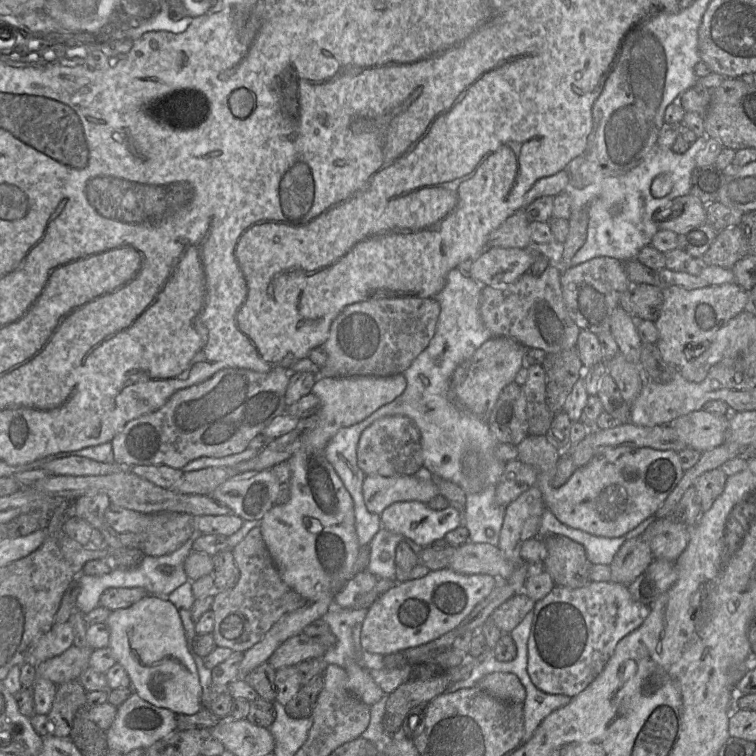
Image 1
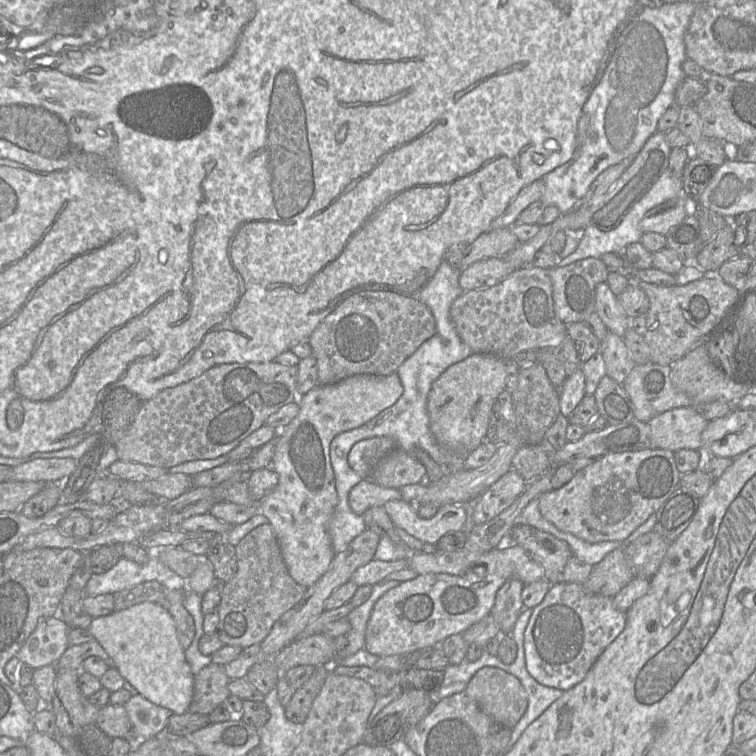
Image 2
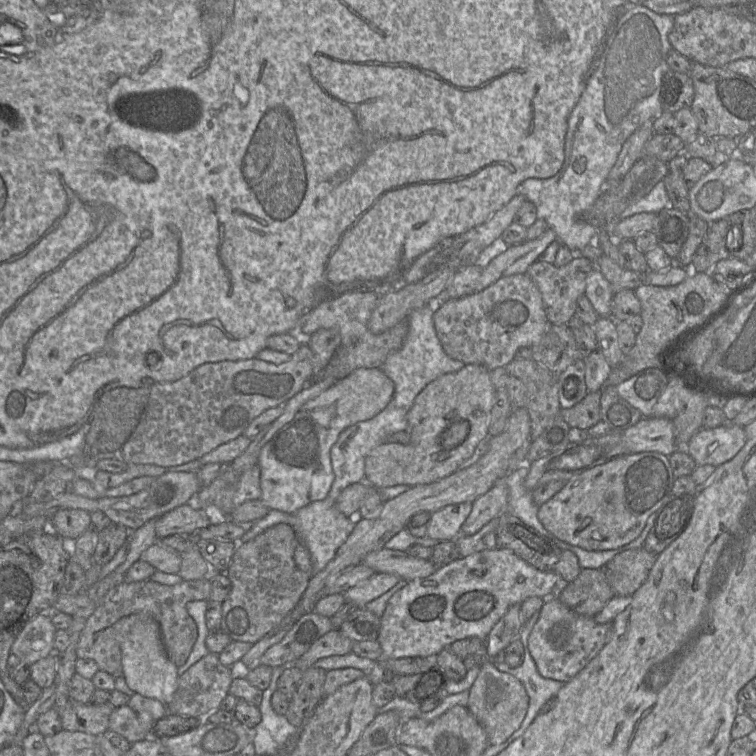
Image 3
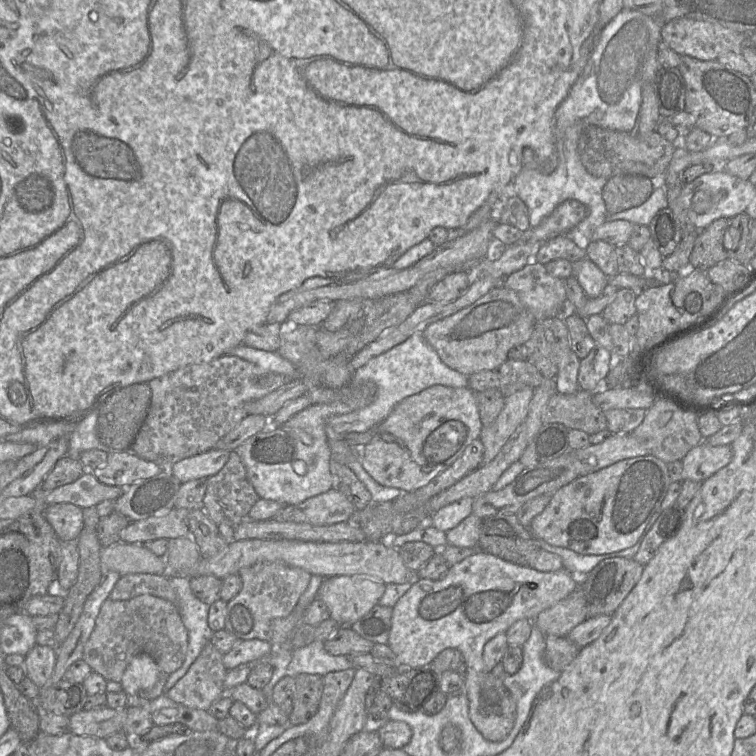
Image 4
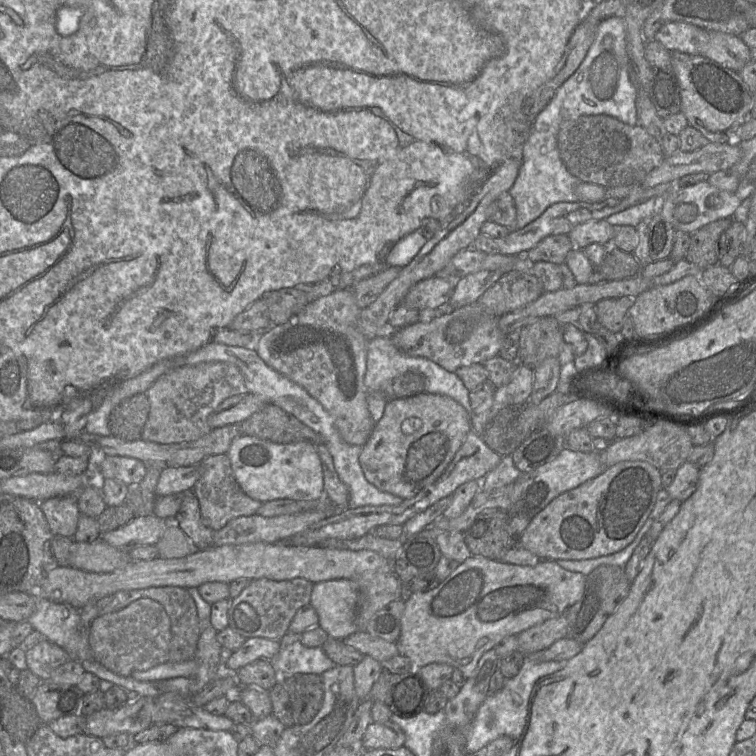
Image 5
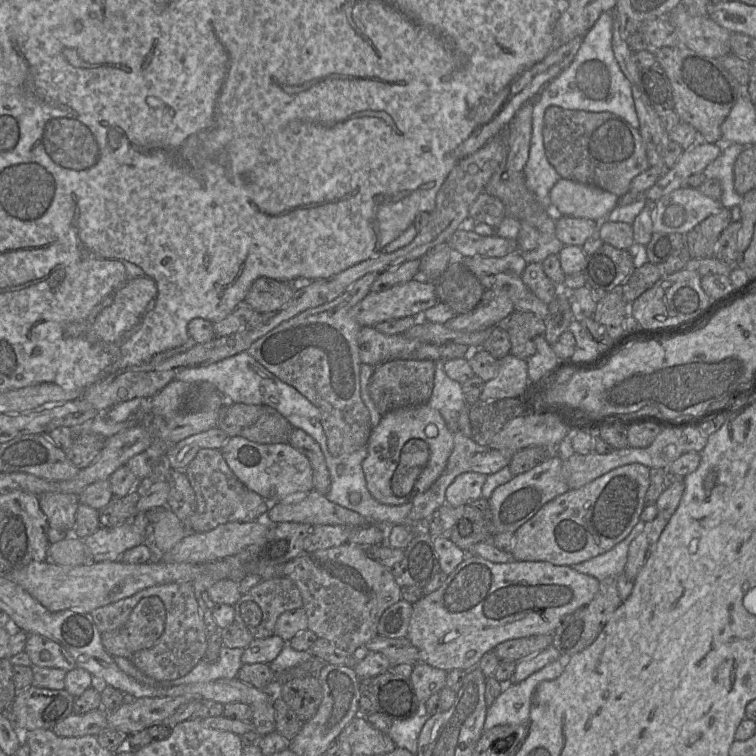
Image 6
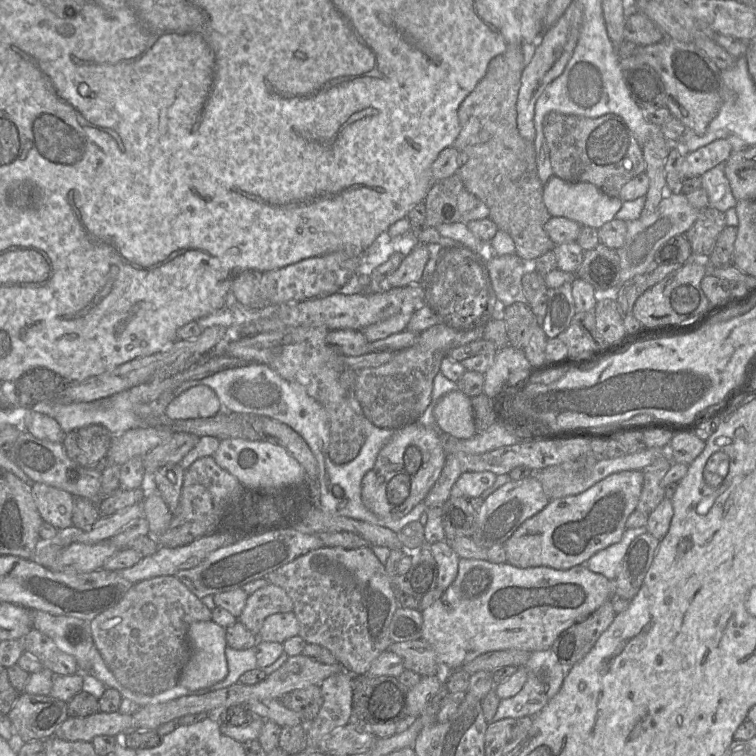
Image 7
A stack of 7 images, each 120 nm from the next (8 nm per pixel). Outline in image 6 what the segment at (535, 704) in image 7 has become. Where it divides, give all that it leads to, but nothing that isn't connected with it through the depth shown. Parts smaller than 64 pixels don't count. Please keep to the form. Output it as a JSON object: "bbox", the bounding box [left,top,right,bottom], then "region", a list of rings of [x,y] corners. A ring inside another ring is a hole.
{"bbox":[483,659,565,730],"region":[[[558,659],[533,673],[520,683],[504,684],[504,689],[501,694],[487,709],[483,730],[489,730],[498,725],[528,726],[531,699],[536,687],[543,681],[558,678],[563,673],[564,668],[565,661],[563,659]]]}

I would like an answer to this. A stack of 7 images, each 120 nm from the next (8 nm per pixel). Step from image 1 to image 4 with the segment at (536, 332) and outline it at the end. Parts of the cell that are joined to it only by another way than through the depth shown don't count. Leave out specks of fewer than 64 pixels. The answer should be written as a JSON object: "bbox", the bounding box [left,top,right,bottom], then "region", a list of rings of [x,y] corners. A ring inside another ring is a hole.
{"bbox":[423,285,535,376],"region":[[[499,285],[473,304],[431,323],[423,336],[445,365],[468,376],[483,370],[496,371],[508,359],[511,348],[524,345],[530,338],[535,323],[517,294]]]}

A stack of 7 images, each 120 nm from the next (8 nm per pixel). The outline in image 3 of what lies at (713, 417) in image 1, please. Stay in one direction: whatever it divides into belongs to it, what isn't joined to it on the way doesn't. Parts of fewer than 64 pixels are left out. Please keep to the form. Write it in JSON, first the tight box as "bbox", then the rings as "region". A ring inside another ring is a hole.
{"bbox":[622,418,680,456],"region":[[[642,418],[622,432],[622,441],[627,454],[658,452],[669,456],[680,449],[673,423],[667,418]]]}

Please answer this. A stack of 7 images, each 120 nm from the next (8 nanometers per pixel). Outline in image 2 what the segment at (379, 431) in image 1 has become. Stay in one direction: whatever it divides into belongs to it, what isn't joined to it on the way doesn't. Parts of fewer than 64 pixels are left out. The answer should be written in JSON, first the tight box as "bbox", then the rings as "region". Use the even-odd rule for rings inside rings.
{"bbox":[349,437,396,478],"region":[[[389,437],[363,439],[351,448],[349,466],[362,478],[369,478],[378,462],[396,448],[396,442]]]}

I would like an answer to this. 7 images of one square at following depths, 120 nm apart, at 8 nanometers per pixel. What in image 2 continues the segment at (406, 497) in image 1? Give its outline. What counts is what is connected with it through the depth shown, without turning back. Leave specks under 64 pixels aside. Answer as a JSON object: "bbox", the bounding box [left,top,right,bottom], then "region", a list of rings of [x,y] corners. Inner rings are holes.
{"bbox":[348,478,400,515],"region":[[[364,478],[350,490],[348,502],[354,513],[362,515],[371,507],[400,499],[400,489],[383,487],[370,478]]]}

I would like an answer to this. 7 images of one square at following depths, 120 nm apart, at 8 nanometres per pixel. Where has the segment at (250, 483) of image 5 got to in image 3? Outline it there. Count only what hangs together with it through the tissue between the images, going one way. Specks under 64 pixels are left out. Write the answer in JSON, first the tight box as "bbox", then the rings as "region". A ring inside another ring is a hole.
{"bbox":[258,368,394,513],"region":[[[358,368],[337,381],[317,397],[309,400],[295,414],[294,418],[279,429],[263,446],[258,457],[260,468],[260,500],[270,509],[294,513],[318,500],[324,500],[334,482],[330,450],[339,434],[346,428],[380,413],[394,394],[393,381],[380,368]]]}

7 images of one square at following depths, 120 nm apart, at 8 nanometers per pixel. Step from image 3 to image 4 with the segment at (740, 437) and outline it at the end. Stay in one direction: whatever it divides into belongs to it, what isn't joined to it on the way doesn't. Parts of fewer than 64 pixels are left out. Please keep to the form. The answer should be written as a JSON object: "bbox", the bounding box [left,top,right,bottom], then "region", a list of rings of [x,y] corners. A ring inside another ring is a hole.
{"bbox":[681,440,732,483],"region":[[[703,440],[681,460],[683,480],[702,483],[732,460],[730,445],[712,446]]]}

